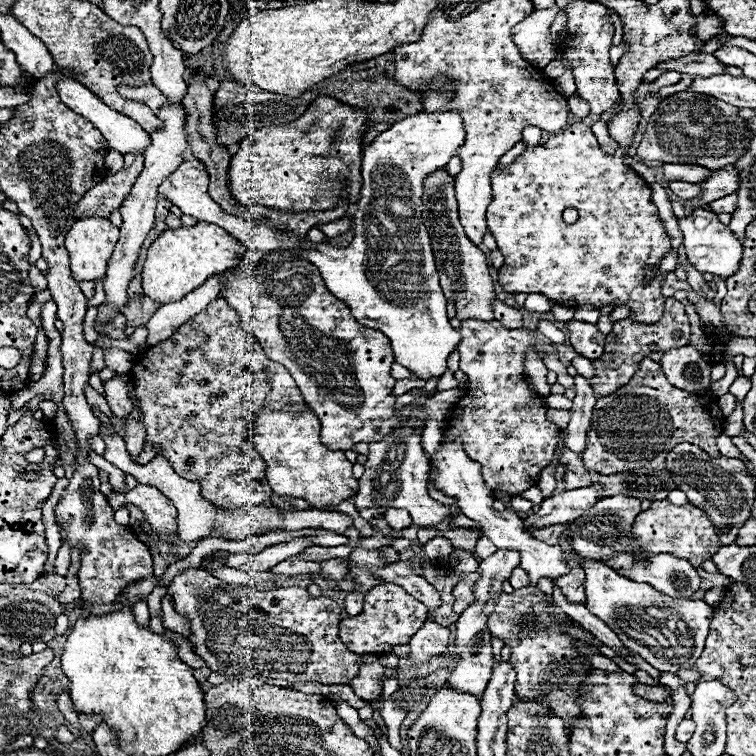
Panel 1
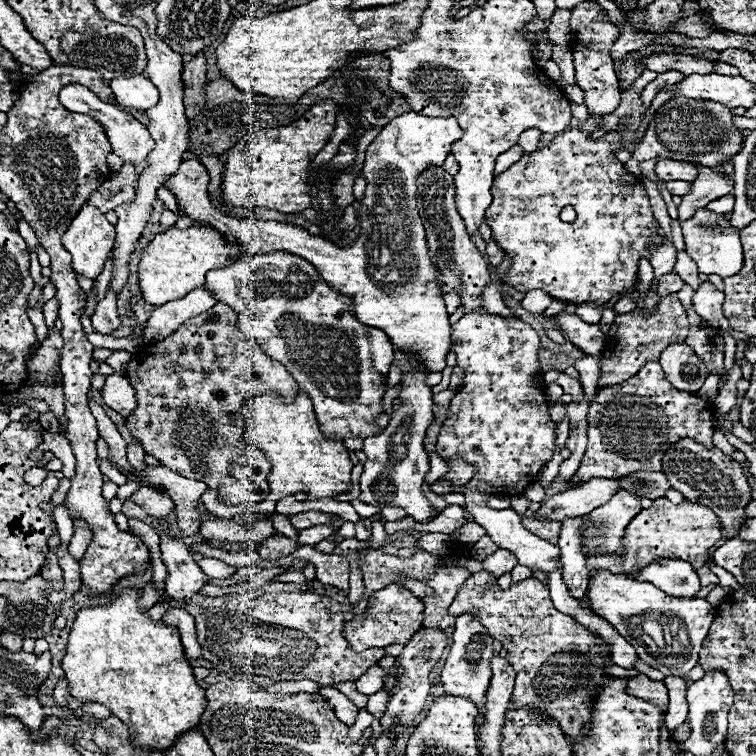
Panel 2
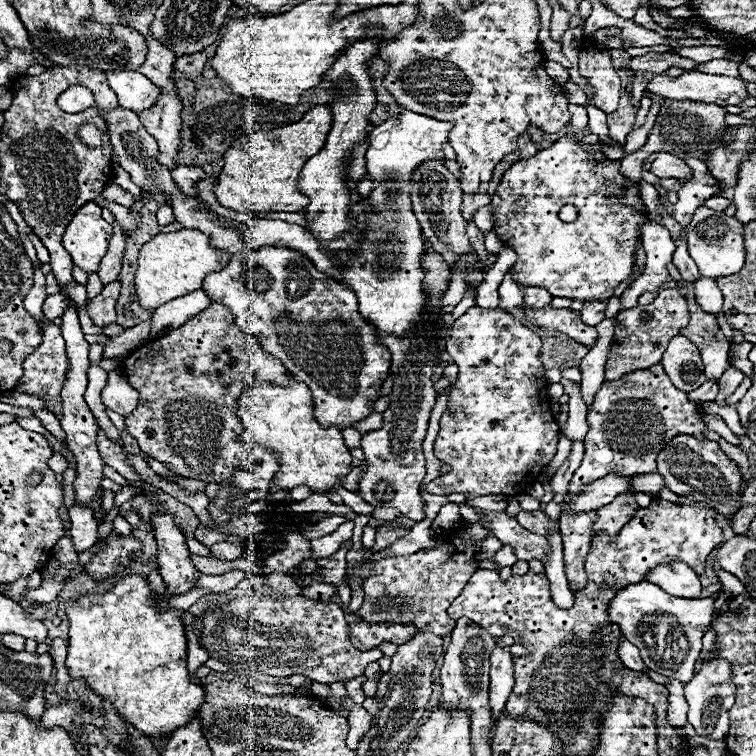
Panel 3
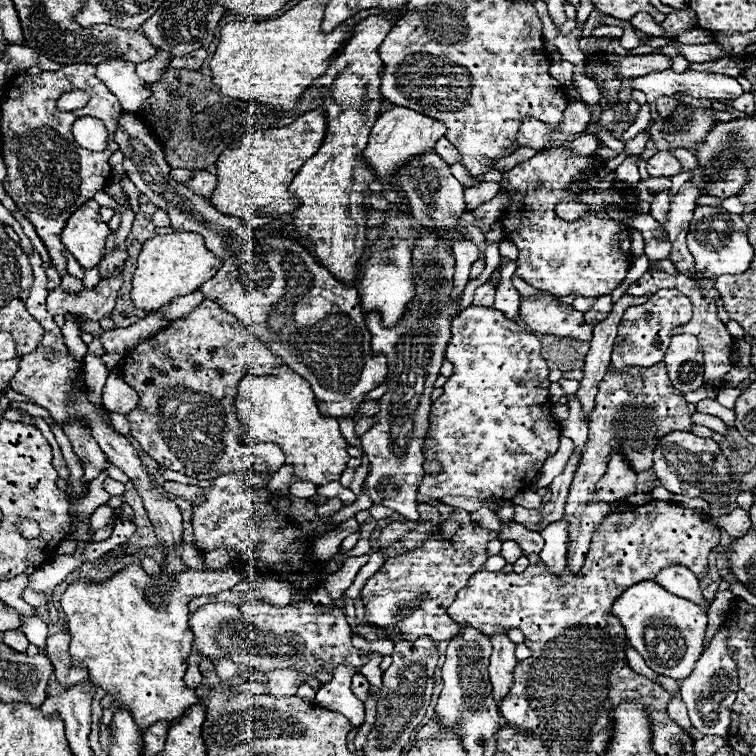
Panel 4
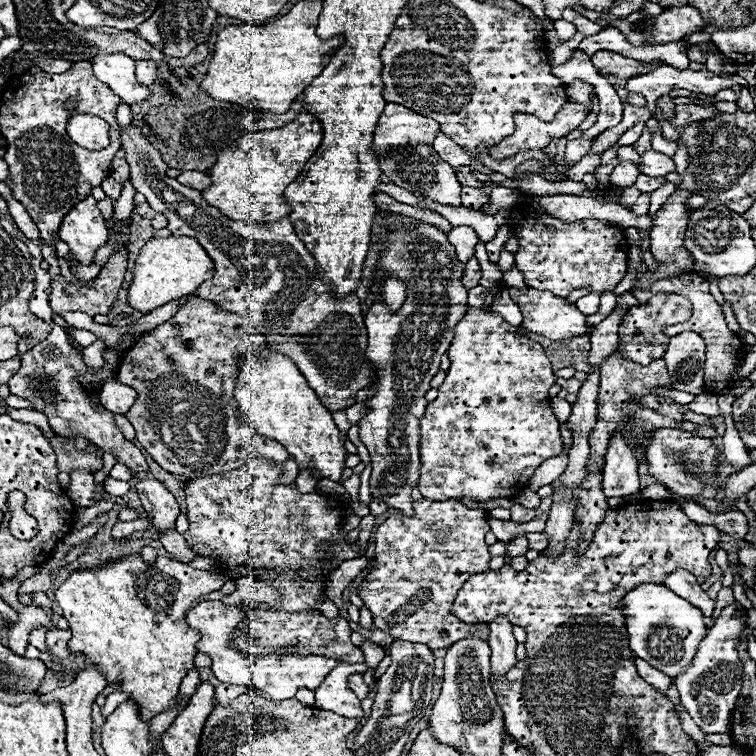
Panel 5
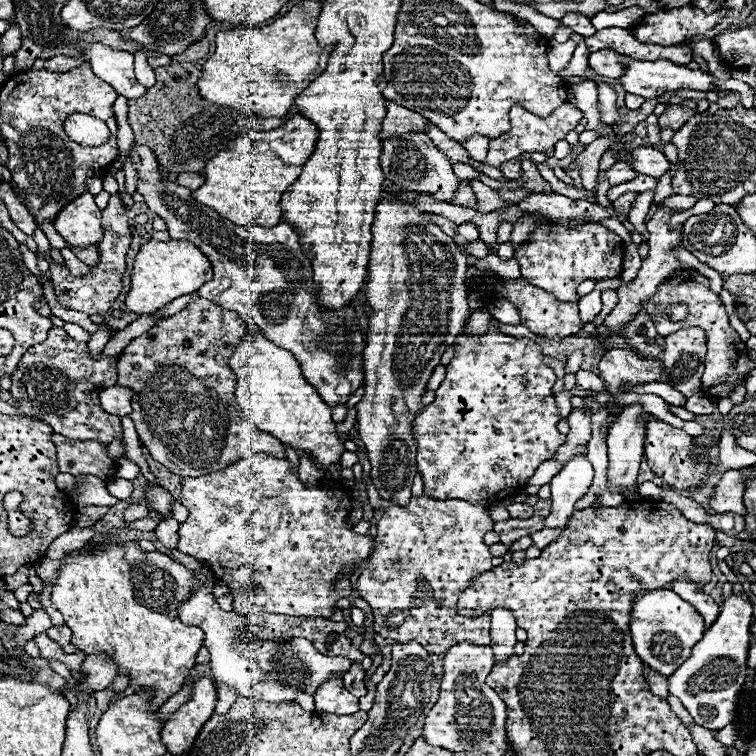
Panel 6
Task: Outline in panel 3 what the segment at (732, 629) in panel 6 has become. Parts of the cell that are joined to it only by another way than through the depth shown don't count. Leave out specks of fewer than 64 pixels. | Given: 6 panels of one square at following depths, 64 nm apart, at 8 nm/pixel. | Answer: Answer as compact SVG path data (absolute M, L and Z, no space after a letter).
M710 660L704 662L700 672L684 686L684 696L690 706L688 722L694 726L698 736L706 736L708 740L724 740L728 734L728 710L734 704L736 686L732 684L732 670L728 662Z

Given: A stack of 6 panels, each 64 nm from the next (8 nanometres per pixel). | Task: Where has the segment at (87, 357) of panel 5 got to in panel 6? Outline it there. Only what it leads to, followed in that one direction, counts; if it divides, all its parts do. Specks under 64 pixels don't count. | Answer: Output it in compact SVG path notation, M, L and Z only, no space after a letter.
M100 324L100 326L102 326L102 330L94 332L92 338L90 338L90 342L88 342L88 352L90 352L92 358L96 358L96 356L104 350L106 342L110 340L110 332L106 330L106 326L104 326L104 324Z

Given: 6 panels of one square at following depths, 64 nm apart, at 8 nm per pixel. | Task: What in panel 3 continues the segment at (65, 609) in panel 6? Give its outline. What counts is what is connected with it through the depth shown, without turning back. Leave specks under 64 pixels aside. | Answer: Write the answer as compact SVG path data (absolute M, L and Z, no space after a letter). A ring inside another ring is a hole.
M231 570L222 576L200 576L196 580L196 588L210 588L212 592L226 592L230 586L236 586L236 582L241 582L248 575L241 570ZM132 574L120 580L106 594L90 594L78 598L74 604L68 606L68 620L70 620L68 658L66 658L68 674L72 678L82 678L94 694L112 702L116 712L148 738L160 738L162 734L170 736L176 728L186 726L188 722L192 722L192 718L196 718L196 712L204 702L204 688L190 682L188 678L186 632L180 620L182 610L158 614L156 606L150 606L166 602L166 596L170 594L162 594L160 598L152 600L148 582Z

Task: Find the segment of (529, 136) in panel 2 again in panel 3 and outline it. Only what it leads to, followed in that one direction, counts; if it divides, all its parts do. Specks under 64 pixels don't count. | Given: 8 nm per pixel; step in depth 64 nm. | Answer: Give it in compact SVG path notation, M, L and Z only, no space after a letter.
M522 134L518 138L518 150L520 150L520 158L530 158L532 154L538 152L536 144L532 142L532 136L530 134Z

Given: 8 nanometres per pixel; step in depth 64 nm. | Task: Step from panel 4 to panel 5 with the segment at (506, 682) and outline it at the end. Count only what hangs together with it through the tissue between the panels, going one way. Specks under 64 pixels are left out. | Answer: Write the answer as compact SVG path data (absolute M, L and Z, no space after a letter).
M496 618L490 624L488 644L492 648L492 674L502 678L516 664L516 640L512 636L512 624L504 622L504 618Z

